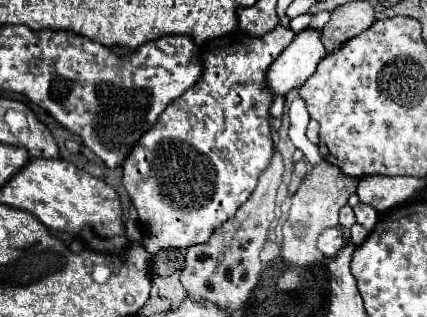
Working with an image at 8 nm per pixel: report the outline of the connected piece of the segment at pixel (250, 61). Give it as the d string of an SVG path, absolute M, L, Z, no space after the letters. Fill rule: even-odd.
M277 27L263 37L251 37L243 31L233 31L225 37L213 39L199 49L203 75L197 85L187 89L181 97L171 101L159 115L157 125L143 133L143 139L131 149L123 161L123 187L127 189L131 203L135 205L139 219L149 227L143 247L153 255L159 249L177 247L185 249L203 241L209 241L211 233L225 223L253 193L259 175L269 165L273 155L271 139L271 93L263 85L263 77L271 67L271 61L283 53L293 41L295 31Z

